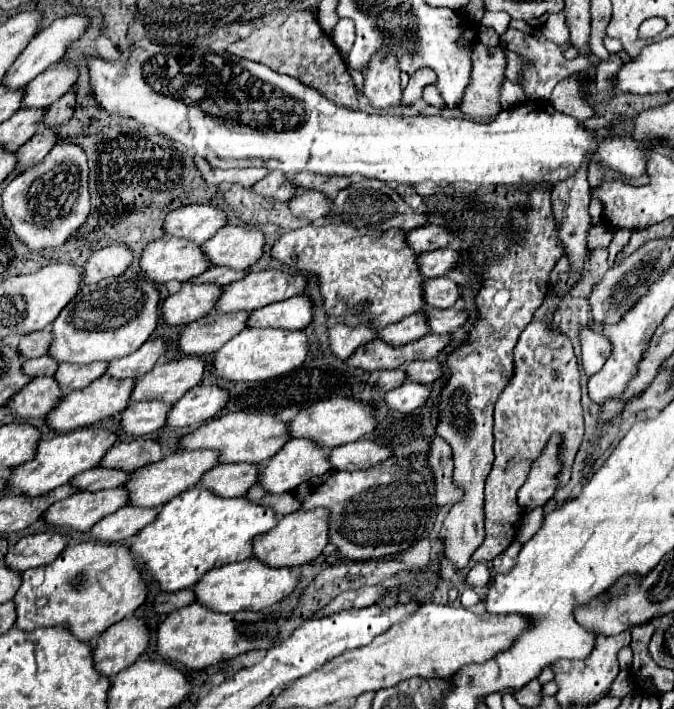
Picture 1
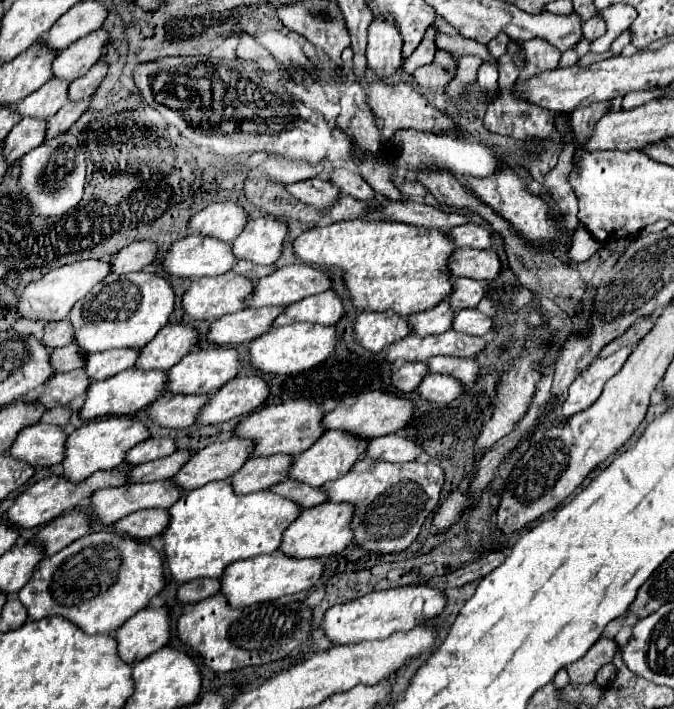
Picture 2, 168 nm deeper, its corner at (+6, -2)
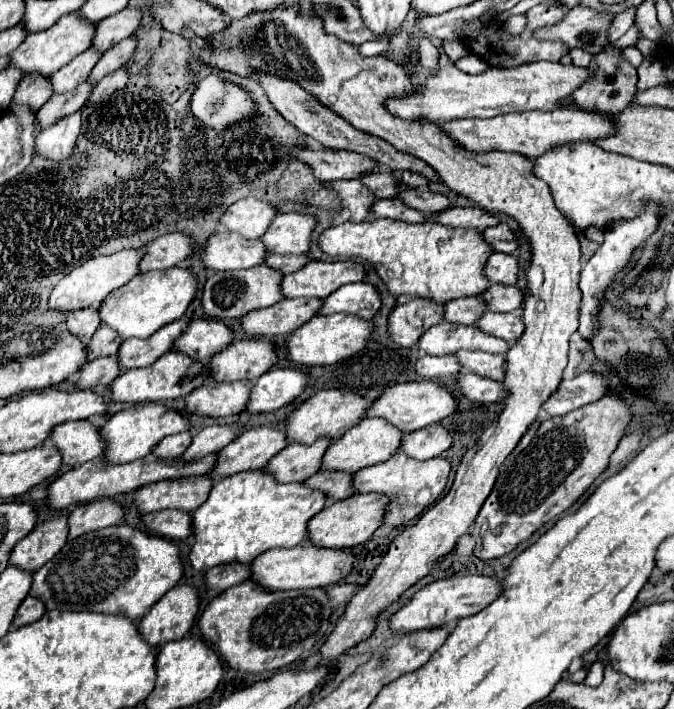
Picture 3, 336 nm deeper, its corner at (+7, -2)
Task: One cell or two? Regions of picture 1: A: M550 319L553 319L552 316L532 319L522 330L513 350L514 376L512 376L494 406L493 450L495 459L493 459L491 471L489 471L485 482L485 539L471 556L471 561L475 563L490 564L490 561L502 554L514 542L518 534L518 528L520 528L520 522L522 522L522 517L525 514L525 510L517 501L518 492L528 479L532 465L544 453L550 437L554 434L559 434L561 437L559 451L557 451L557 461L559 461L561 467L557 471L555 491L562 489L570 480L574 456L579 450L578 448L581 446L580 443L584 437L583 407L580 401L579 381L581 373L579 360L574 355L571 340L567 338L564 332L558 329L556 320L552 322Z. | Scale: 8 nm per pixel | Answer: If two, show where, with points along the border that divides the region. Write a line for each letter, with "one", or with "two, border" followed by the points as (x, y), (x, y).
A: one

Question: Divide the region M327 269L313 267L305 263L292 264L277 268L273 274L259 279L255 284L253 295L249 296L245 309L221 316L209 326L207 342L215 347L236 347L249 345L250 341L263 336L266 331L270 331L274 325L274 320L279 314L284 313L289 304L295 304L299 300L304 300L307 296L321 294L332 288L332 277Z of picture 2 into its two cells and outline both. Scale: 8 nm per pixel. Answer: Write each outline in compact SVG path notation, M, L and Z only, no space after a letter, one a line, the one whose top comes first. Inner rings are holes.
M305 263L277 268L273 274L259 279L253 295L245 305L250 308L288 306L307 296L321 294L332 288L332 277L327 269Z
M266 306L239 310L221 316L209 326L207 342L215 347L236 347L249 345L250 341L270 331L274 320L284 313L287 306Z

